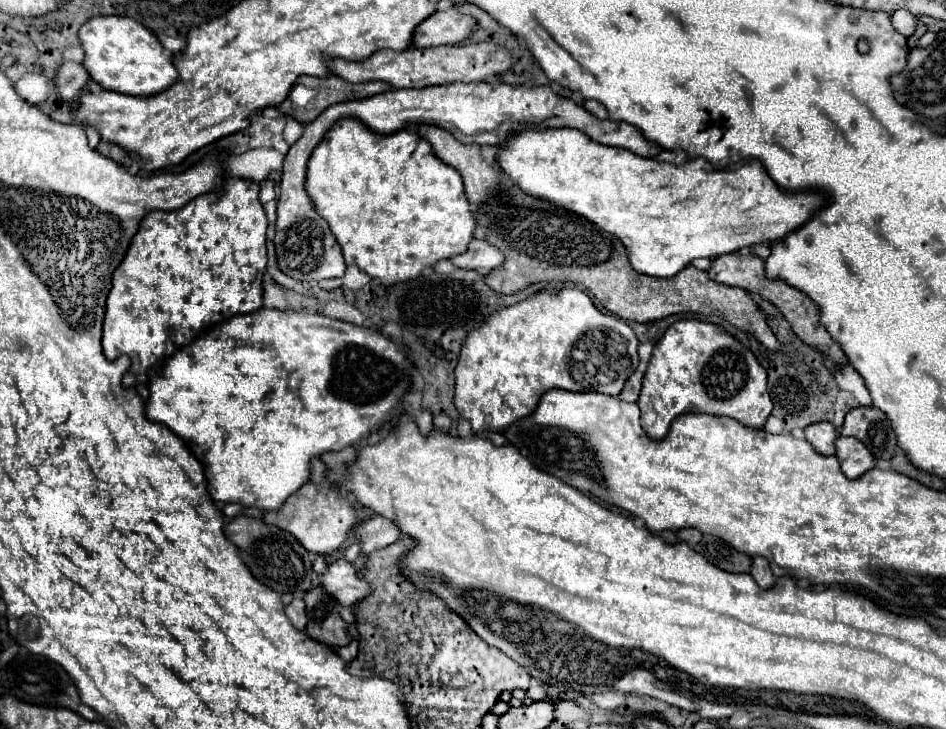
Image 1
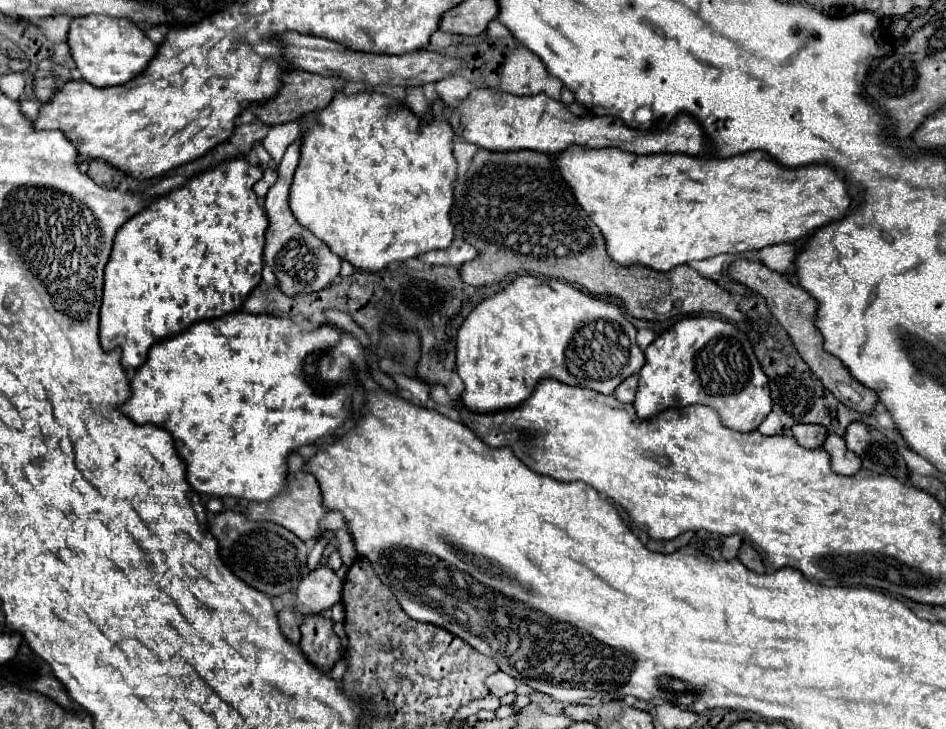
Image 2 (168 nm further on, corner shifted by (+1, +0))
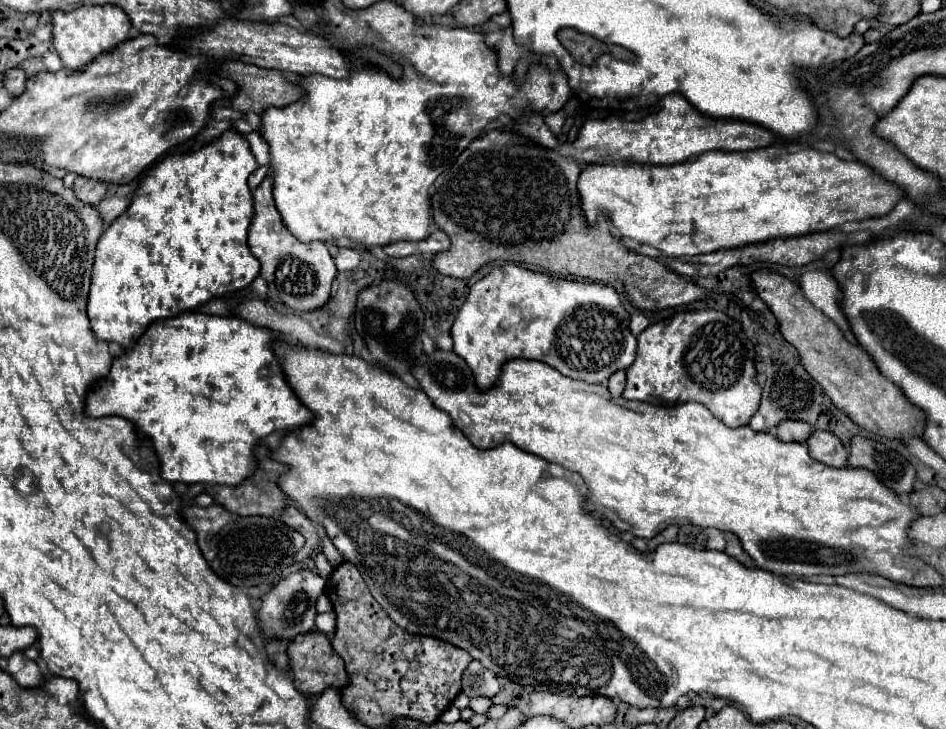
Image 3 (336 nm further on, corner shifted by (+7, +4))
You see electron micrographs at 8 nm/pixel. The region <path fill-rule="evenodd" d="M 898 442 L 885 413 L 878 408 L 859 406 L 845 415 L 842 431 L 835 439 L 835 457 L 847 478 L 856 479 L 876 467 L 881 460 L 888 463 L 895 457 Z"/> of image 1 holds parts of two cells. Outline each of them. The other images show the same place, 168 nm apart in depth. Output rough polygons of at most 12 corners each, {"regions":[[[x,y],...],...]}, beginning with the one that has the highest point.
{"regions":[[[859,406],[840,436],[861,441],[878,463],[895,457],[897,438],[885,413]],[[836,437],[834,456],[843,474],[859,478],[878,465],[867,446]]]}

